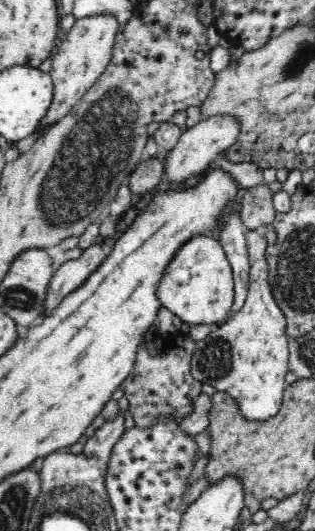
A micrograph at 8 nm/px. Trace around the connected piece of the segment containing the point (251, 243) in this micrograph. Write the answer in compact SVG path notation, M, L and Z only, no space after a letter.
M246 229L246 244L250 265L248 294L242 309L232 316L229 322L211 327L211 334L196 343L195 352L190 362L190 373L207 390L225 392L237 400L241 414L249 420L265 421L276 416L282 407L284 394L290 389L285 377L289 367L289 344L286 333L286 318L273 298L269 284L269 264L267 264L267 240L256 230Z

